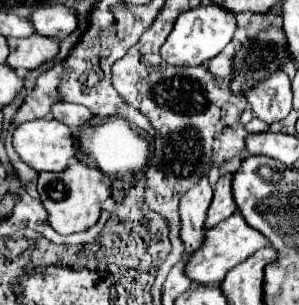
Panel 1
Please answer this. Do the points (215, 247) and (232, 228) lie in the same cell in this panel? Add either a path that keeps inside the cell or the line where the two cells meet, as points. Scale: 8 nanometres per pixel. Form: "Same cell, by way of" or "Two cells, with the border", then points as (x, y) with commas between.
Same cell, by way of (221, 236)

